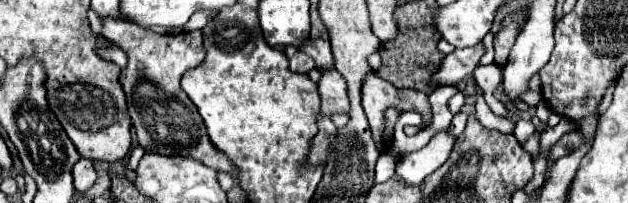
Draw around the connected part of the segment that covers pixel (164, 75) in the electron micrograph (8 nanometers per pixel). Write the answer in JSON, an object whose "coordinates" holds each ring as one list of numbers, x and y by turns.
{"coordinates":[[105,16,105,18,101,18,103,20,103,30,101,30,101,34,109,40,109,42,115,42,121,50,125,50,125,54,127,54,127,58,129,58,129,62,127,62,127,66,121,70,121,76,119,76,119,82,121,82,121,86,123,86,123,90,125,90,125,96,127,96,127,104,129,104,129,116,131,116,131,120,133,120,133,128,135,128,135,132,137,132,137,140,139,140,139,144,145,148,145,150,153,150,153,152,157,152,157,154,181,154,181,156,193,156,193,158,197,158,199,162,205,162,207,166,211,166,213,170,223,170,223,172,229,172,229,174,233,174,233,178,237,180,237,176,235,176,235,170,233,170,233,164,223,156,223,154,217,154,217,150,213,150,213,146,209,146,209,136,205,134,205,124,201,122,201,116,197,114,197,108,193,106,193,102,189,102,189,96,181,90,181,76,187,72,187,70,191,70,191,68,195,68,195,66,199,66,199,62,203,62,205,60,205,48,203,48,203,30,193,30,193,32,181,32,181,34,157,34,157,32,151,32,151,30,145,30,145,28,139,28,139,26,133,26,131,22,125,22,125,20,119,20,119,18,113,18,113,16]]}

